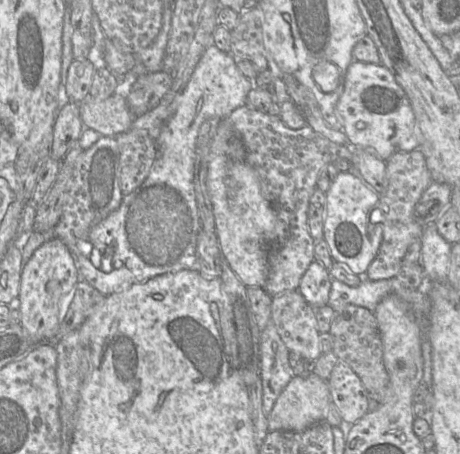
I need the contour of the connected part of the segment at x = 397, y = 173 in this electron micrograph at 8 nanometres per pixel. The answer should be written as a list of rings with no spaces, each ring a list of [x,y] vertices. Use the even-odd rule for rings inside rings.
[[[420,149],[399,152],[384,161],[387,171],[387,189],[381,194],[370,215],[370,221],[373,223],[384,222],[381,244],[365,274],[372,281],[394,278],[403,264],[408,247],[421,239],[424,228],[415,221],[414,208],[423,192],[433,182]]]

